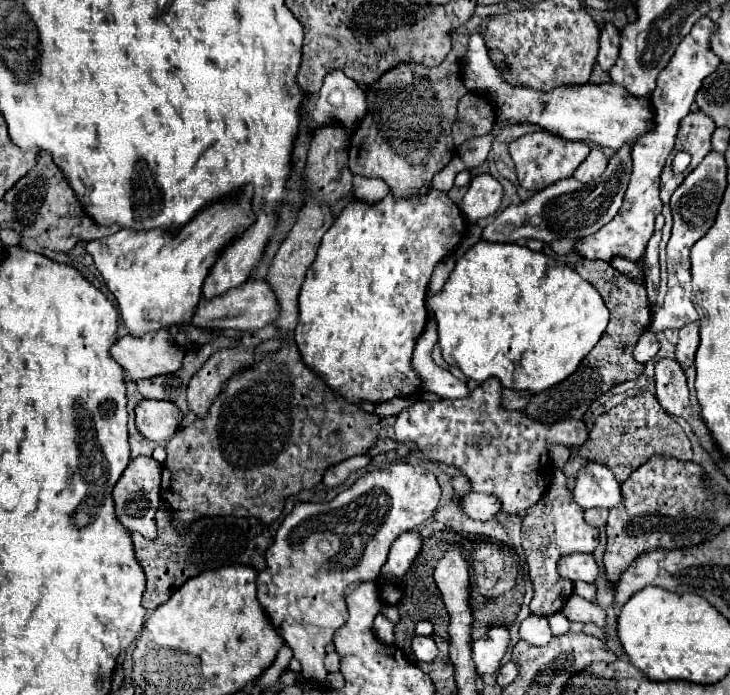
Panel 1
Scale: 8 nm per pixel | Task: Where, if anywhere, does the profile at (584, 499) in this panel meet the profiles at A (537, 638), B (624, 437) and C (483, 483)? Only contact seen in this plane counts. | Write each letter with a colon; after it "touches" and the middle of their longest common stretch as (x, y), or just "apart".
A: apart
B: touches (608, 469)
C: apart

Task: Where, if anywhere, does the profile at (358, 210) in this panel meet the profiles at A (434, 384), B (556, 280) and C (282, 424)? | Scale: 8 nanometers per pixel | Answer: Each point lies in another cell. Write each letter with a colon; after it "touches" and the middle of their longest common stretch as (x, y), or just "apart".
A: touches (414, 350)
B: touches (427, 306)
C: touches (337, 393)

